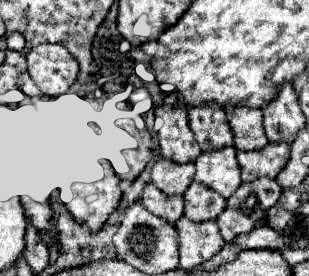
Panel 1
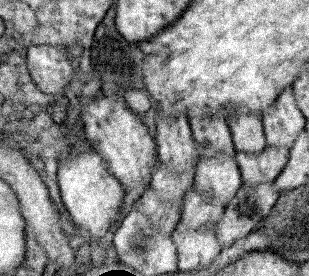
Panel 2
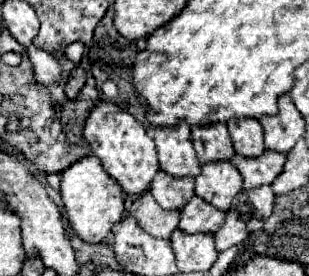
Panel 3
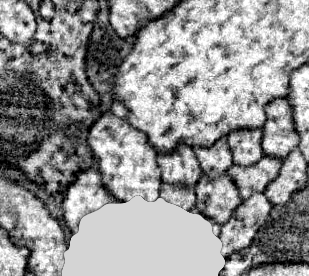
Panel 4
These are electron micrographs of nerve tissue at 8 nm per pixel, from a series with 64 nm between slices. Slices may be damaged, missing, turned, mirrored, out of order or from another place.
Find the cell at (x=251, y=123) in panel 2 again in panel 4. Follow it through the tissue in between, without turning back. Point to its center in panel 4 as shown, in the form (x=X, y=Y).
(x=246, y=145)

